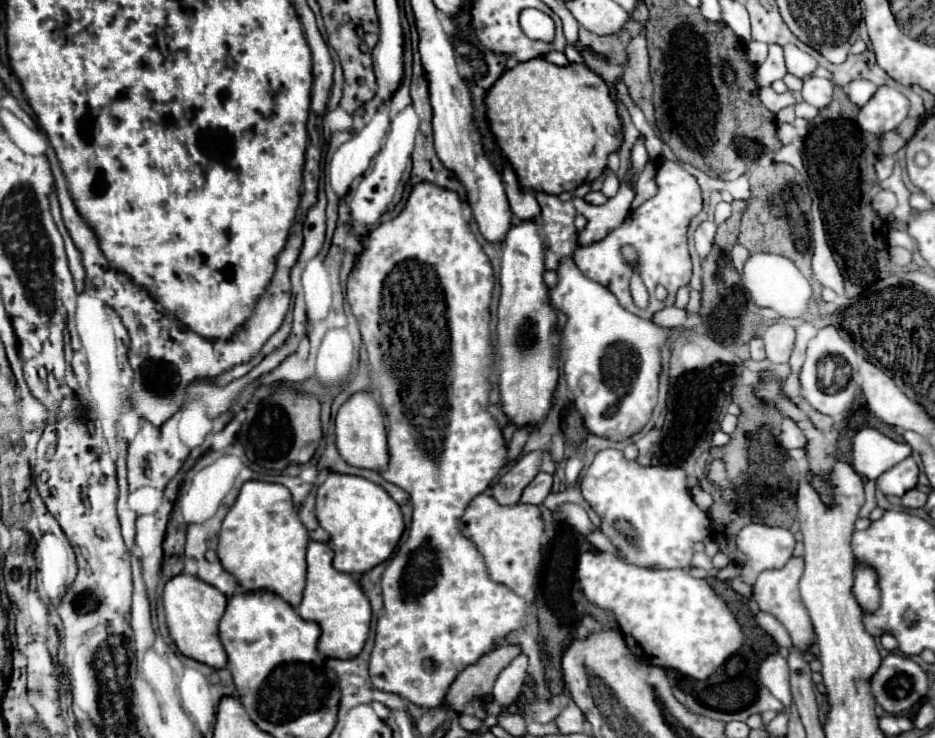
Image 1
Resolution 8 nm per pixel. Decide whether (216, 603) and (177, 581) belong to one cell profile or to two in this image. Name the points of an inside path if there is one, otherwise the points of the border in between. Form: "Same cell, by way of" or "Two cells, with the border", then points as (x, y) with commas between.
Same cell, by way of (211, 594)

